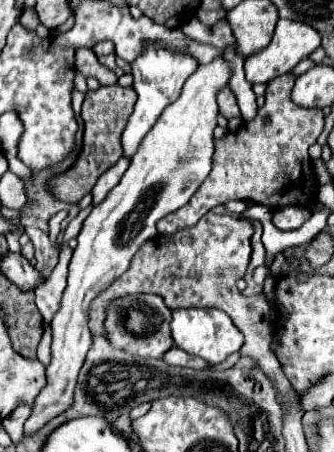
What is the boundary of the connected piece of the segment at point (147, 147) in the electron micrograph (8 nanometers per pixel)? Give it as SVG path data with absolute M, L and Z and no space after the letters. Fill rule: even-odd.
M192 16L188 24L182 26L182 32L192 40L212 44L220 48L220 60L204 64L198 68L184 84L182 94L172 102L152 126L152 132L144 136L136 156L118 186L114 186L104 202L100 202L90 216L84 220L84 226L78 234L78 246L74 248L70 266L68 266L68 286L64 290L62 306L52 320L52 362L46 368L48 384L36 398L34 410L24 424L26 434L34 434L50 418L62 414L72 404L72 392L76 386L78 370L84 364L84 356L92 344L88 330L88 306L98 292L106 290L116 278L120 278L138 248L156 236L156 222L166 214L182 208L190 196L198 190L204 178L210 174L212 156L214 156L214 128L218 126L218 92L228 86L232 68L226 60L226 48L236 52L236 42L226 18L220 18L214 26L206 26L198 16Z

